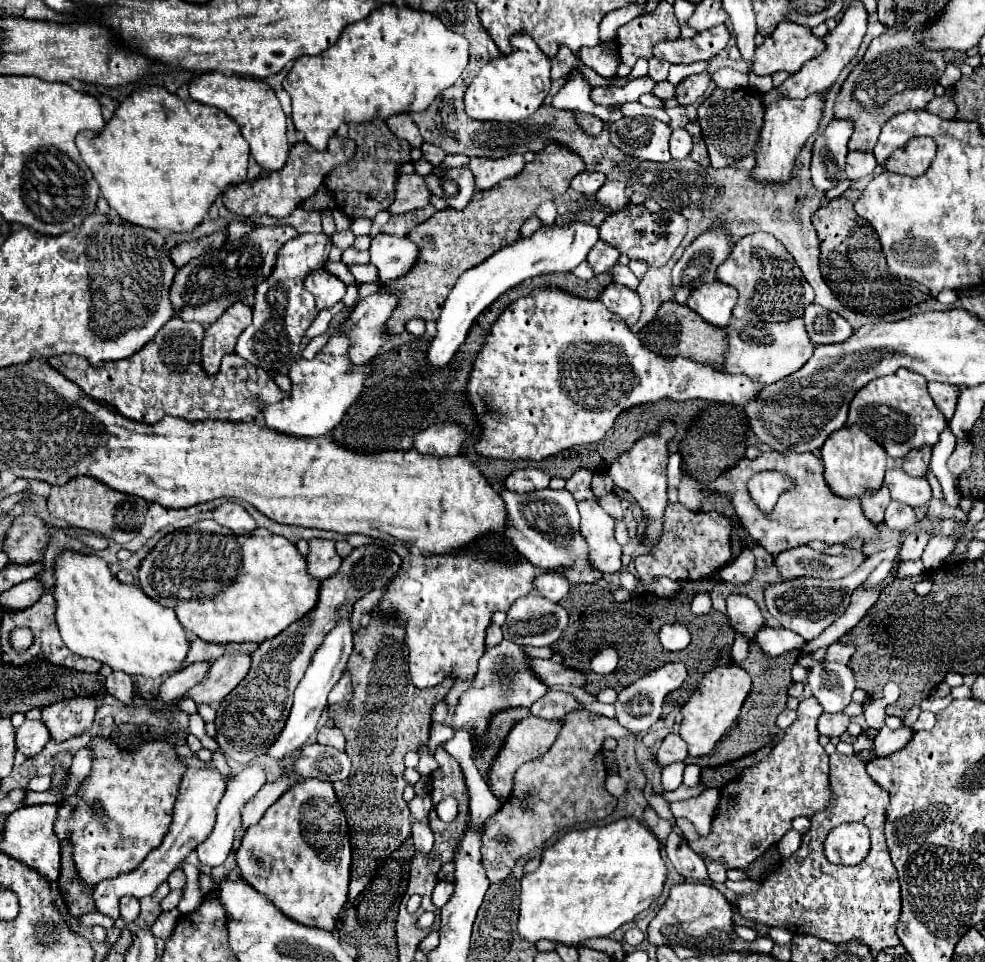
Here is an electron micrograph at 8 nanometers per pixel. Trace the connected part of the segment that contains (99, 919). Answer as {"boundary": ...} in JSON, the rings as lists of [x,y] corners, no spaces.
{"boundary":[[[90,912],[90,914],[84,914],[84,916],[80,916],[80,922],[78,922],[82,928],[94,928],[94,926],[104,926],[104,928],[112,928],[114,926],[114,922],[108,918],[108,916],[104,916],[104,914],[100,914],[100,912]]]}

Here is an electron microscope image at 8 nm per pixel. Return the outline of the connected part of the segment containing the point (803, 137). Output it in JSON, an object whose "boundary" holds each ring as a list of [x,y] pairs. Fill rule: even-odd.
{"boundary":[[[822,90],[818,94],[810,94],[804,100],[790,100],[788,96],[782,96],[766,106],[764,112],[764,124],[760,130],[760,140],[758,140],[758,150],[754,152],[756,166],[752,168],[752,178],[758,182],[772,182],[772,184],[784,184],[792,180],[792,170],[794,170],[794,160],[798,152],[802,150],[804,142],[816,132],[824,104],[828,98],[828,90]]]}

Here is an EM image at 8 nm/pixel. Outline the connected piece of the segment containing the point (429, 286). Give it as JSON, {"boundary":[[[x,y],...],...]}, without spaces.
{"boundary":[[[548,142],[548,146],[536,154],[536,158],[526,164],[518,176],[508,178],[490,190],[476,192],[464,210],[446,208],[416,226],[416,230],[408,234],[408,238],[420,250],[416,264],[408,274],[390,282],[382,282],[378,290],[378,294],[394,294],[398,298],[398,304],[386,322],[386,332],[404,332],[404,324],[412,318],[436,320],[452,282],[456,282],[464,270],[476,266],[476,262],[482,262],[488,258],[488,254],[494,254],[500,246],[514,242],[520,236],[522,224],[536,212],[536,208],[544,200],[554,200],[564,194],[570,186],[570,180],[582,170],[584,162],[580,156],[556,146],[556,142]]]}

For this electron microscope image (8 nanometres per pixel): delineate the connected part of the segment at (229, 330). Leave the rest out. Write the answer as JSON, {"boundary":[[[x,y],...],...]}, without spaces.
{"boundary":[[[236,302],[224,314],[206,328],[204,344],[202,344],[202,368],[208,374],[216,374],[220,368],[220,360],[226,354],[234,352],[238,336],[252,324],[250,306]]]}

